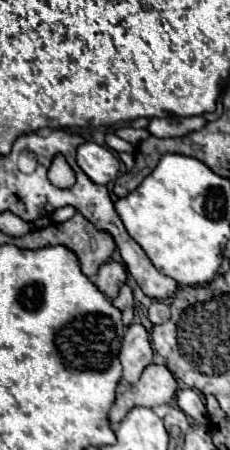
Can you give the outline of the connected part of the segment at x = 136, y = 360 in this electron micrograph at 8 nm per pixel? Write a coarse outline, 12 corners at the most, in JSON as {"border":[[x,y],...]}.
{"border":[[141,323],[125,329],[119,359],[123,379],[137,383],[153,361]]}

